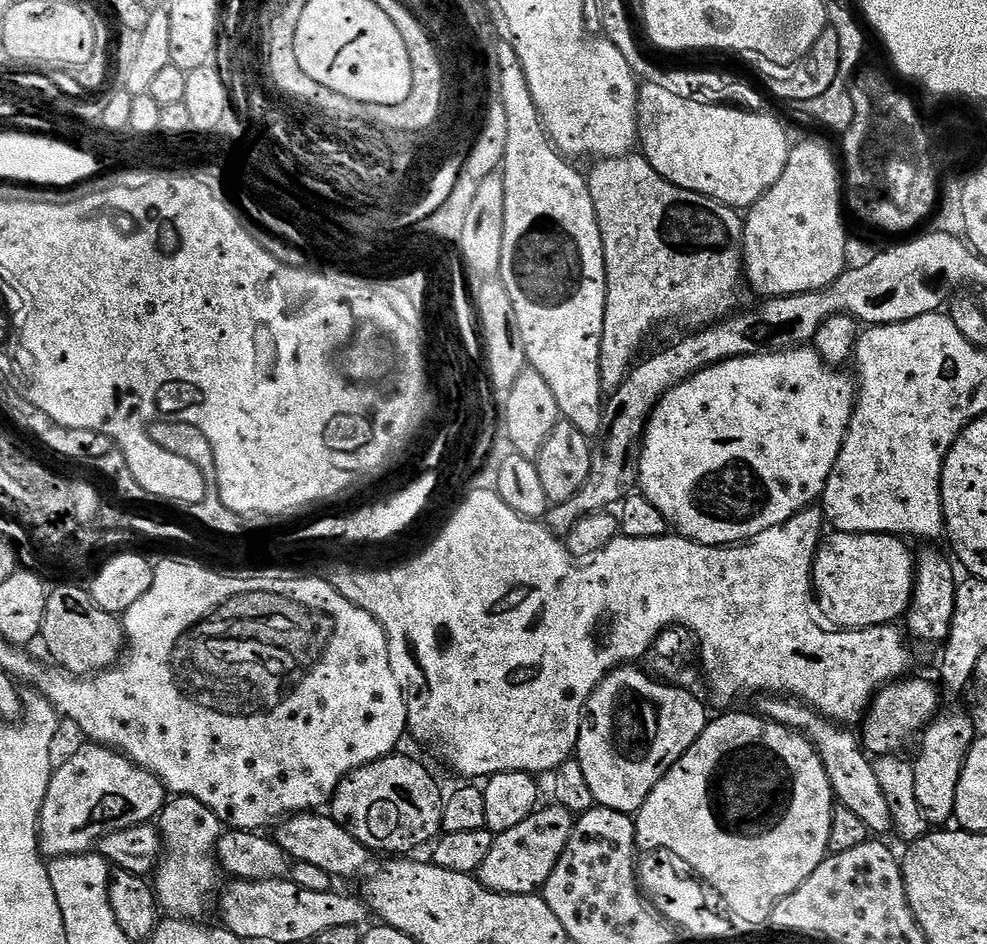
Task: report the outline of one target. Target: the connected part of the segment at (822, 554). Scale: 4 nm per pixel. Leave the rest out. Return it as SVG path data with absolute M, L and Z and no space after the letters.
M836 532L827 540L819 545L816 553L816 562L812 565L812 575L814 579L814 592L818 597L818 608L821 613L828 615L827 623L840 630L871 630L881 626L891 625L892 620L896 620L900 615L905 615L909 607L912 593L914 591L914 556L908 553L908 548L903 544L901 537L896 534L877 534L874 532L865 532L863 534L853 534L850 532Z

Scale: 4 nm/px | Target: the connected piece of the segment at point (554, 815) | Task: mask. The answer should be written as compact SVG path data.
M555 802L549 805L549 808L541 807L533 812L526 818L526 822L518 822L514 830L506 830L495 837L494 843L488 849L490 862L485 863L478 872L478 879L485 888L501 892L503 896L533 895L536 884L543 889L544 885L540 880L547 882L544 876L550 878L548 868L554 870L554 866L558 866L574 823L574 816L562 805Z

